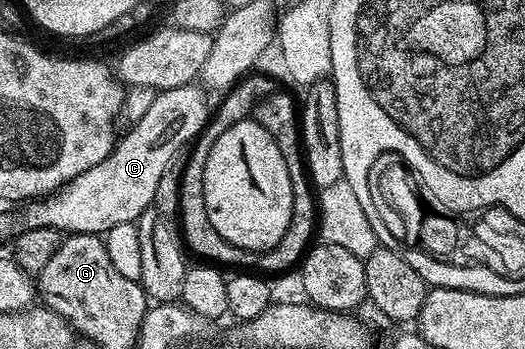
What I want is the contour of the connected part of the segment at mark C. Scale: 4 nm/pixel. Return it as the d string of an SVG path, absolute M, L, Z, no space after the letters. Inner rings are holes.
M198 84L157 91L152 100L152 108L148 108L148 112L144 112L144 116L140 116L140 120L129 127L130 131L123 138L121 135L117 139L110 155L100 160L100 164L88 168L88 172L76 176L65 186L42 199L31 201L25 207L27 208L25 229L54 229L65 232L67 235L97 234L102 236L107 230L116 228L116 224L137 223L142 213L154 205L156 184L160 184L160 175L164 173L168 160L172 160L172 152L193 143L198 133L206 127L206 120L210 117L212 110L209 105L206 107L205 96L207 97L203 87Z

